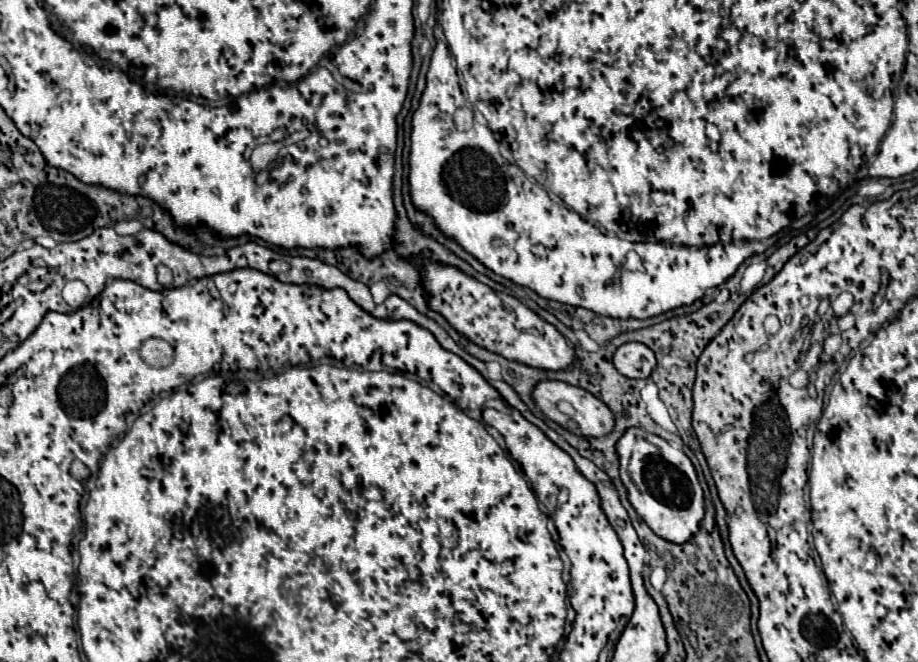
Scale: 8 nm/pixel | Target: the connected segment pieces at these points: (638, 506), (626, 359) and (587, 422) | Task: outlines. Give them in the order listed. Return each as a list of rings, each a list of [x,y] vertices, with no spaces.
[[[627,428],[617,440],[615,452],[619,458],[621,482],[637,514],[657,536],[675,544],[687,542],[699,530],[699,522],[705,514],[703,490],[687,454],[643,428]]]
[[[627,342],[615,350],[613,364],[627,378],[649,378],[655,368],[655,354],[641,342]]]
[[[561,380],[537,382],[533,388],[533,402],[547,418],[551,418],[553,422],[557,422],[559,426],[563,426],[565,430],[577,436],[595,436],[595,438],[605,436],[607,432],[611,432],[615,422],[611,416],[611,410],[599,398],[595,398],[591,392],[579,386],[571,386]]]

